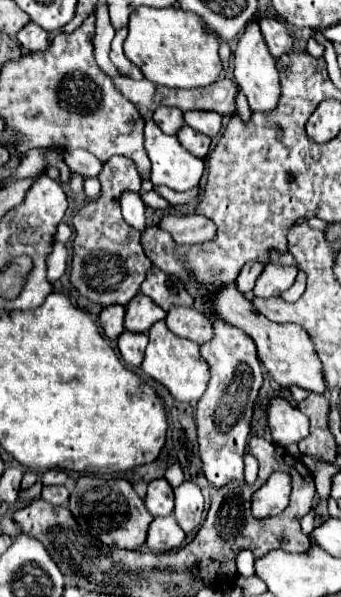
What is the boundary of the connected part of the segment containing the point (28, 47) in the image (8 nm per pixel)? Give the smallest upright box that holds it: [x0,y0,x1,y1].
[17,23,49,51]

